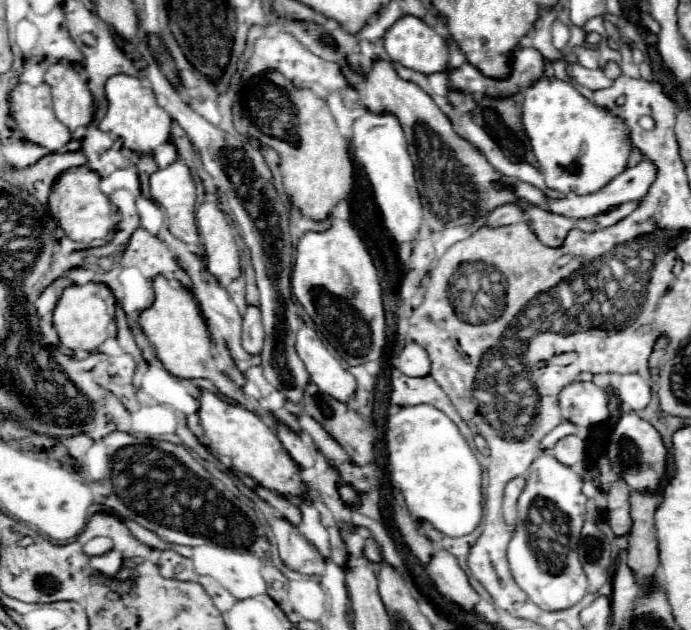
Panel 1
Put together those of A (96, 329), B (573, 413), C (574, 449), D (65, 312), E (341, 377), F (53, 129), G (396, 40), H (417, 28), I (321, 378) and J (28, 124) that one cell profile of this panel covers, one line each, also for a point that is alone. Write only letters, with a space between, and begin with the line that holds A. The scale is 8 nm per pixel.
A D
B
C
E I
F J
G H

